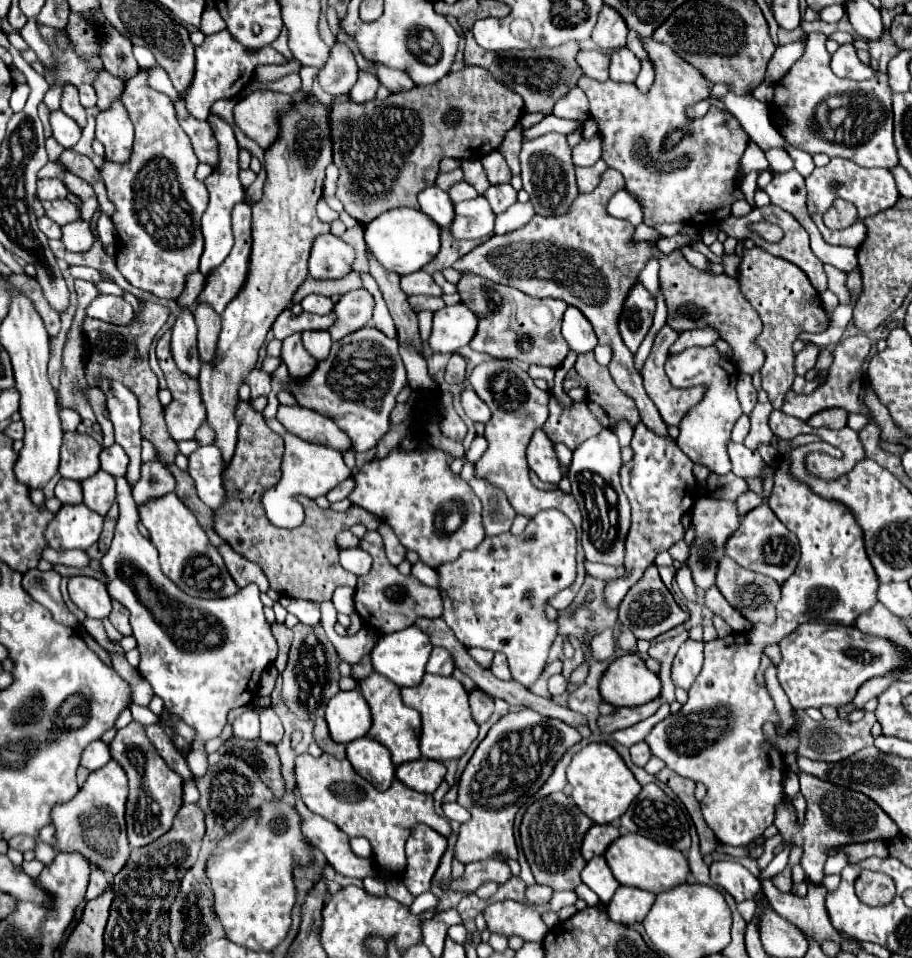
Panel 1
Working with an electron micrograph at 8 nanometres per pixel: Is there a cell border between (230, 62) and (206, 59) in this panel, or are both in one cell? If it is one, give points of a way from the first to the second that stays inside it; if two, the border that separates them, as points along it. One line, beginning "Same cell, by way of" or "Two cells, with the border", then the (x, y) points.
Same cell, by way of (217, 60)

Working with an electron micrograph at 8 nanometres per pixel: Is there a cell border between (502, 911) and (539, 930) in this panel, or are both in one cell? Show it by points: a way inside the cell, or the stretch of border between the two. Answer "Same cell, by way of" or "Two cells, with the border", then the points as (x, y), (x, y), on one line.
Same cell, by way of (521, 920)

